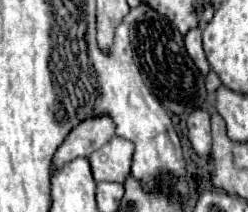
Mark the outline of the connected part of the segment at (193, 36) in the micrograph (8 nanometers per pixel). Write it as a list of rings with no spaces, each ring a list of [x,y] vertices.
[[[195,28],[195,30],[189,30],[185,34],[185,48],[187,48],[187,54],[191,56],[191,60],[195,62],[195,66],[199,68],[199,72],[203,76],[209,74],[209,64],[205,60],[205,54],[203,54],[203,46],[201,46],[201,28]]]

